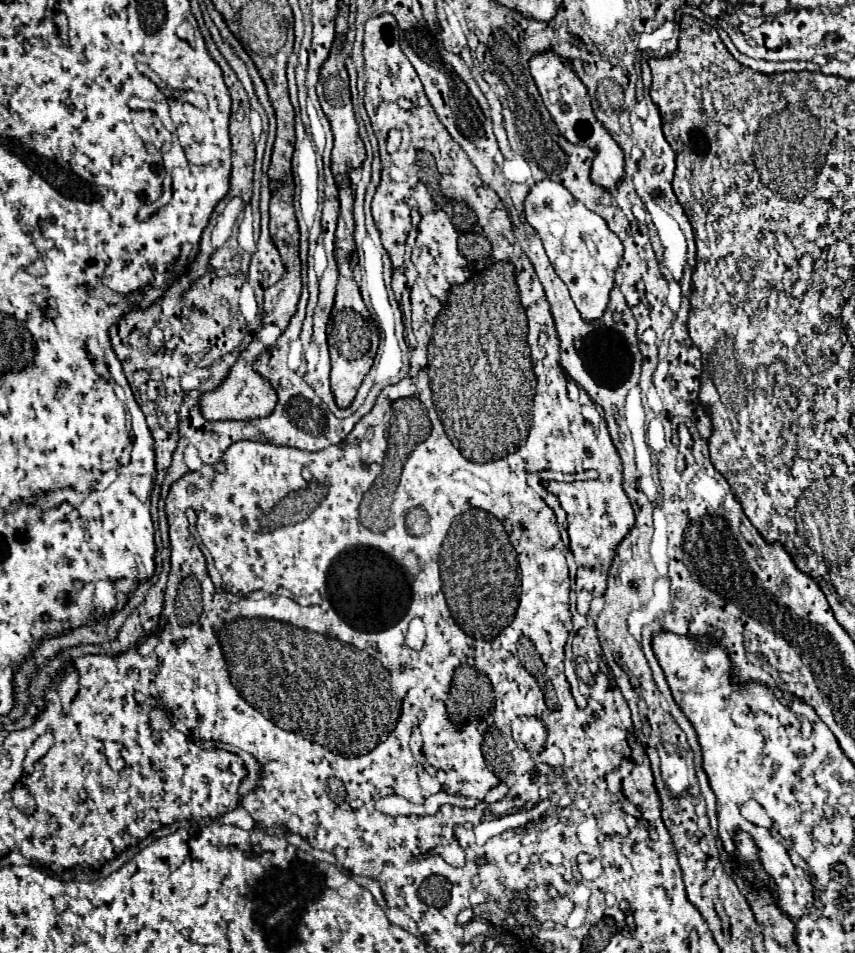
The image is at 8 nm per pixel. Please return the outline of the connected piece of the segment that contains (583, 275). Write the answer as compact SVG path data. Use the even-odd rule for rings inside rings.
M538 182L526 196L524 206L526 220L538 230L550 262L560 280L568 286L582 318L586 322L598 320L606 310L610 288L614 286L616 268L622 260L622 242L596 212L588 210L558 182Z

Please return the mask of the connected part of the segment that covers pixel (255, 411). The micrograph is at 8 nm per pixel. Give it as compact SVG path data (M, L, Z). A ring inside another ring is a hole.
M252 342L246 350L242 350L240 358L230 368L228 376L220 382L220 386L216 386L210 392L204 392L198 398L198 406L200 406L200 412L202 412L204 418L208 418L208 420L252 420L252 418L268 416L274 410L274 406L276 406L276 392L274 392L274 388L260 374L256 374L250 368L254 364L256 356L264 348L266 346L262 342Z

